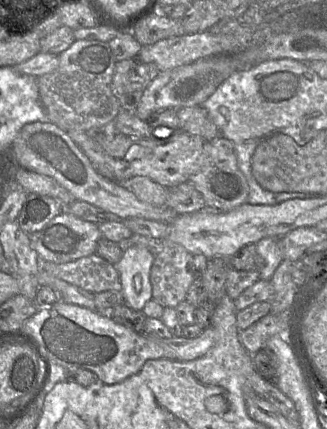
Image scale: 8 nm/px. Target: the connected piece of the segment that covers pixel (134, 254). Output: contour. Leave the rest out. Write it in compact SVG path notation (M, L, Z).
M134 245L125 250L123 257L115 264L123 287L124 303L143 311L146 303L153 299L150 272L155 254L147 247Z

